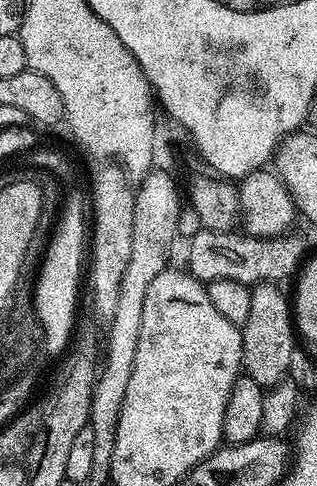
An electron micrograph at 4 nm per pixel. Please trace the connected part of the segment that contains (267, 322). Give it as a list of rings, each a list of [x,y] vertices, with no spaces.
[[[276,282],[255,285],[250,294],[250,315],[240,328],[242,338],[243,375],[254,378],[261,388],[267,390],[285,379],[290,366],[290,354],[298,347],[298,336],[294,331],[294,308],[290,296]]]

